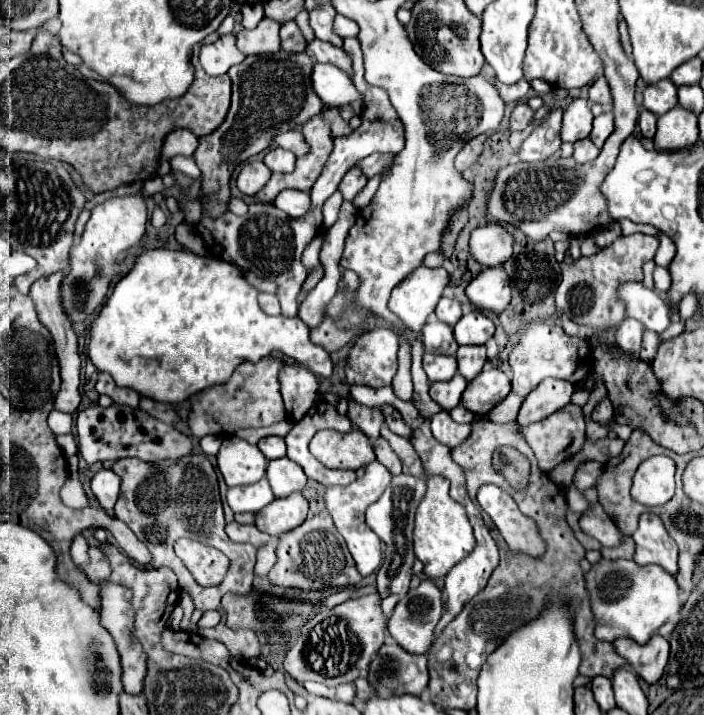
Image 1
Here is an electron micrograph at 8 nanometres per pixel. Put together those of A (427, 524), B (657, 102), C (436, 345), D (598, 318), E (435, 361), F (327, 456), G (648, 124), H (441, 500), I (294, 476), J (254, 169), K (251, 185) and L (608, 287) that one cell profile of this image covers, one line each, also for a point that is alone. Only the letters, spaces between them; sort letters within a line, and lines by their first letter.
A H
B
C
D L
E
F
G
I
J K

